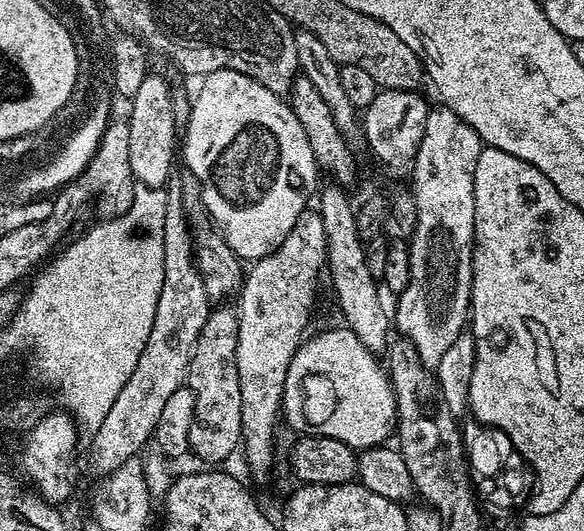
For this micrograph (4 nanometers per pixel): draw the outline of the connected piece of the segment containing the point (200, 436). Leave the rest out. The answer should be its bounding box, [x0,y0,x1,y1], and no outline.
[186,310,241,465]

